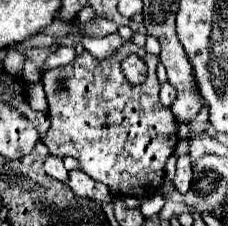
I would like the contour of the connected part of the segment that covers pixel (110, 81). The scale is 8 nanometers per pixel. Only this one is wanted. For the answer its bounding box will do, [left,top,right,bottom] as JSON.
[41,40,177,198]

